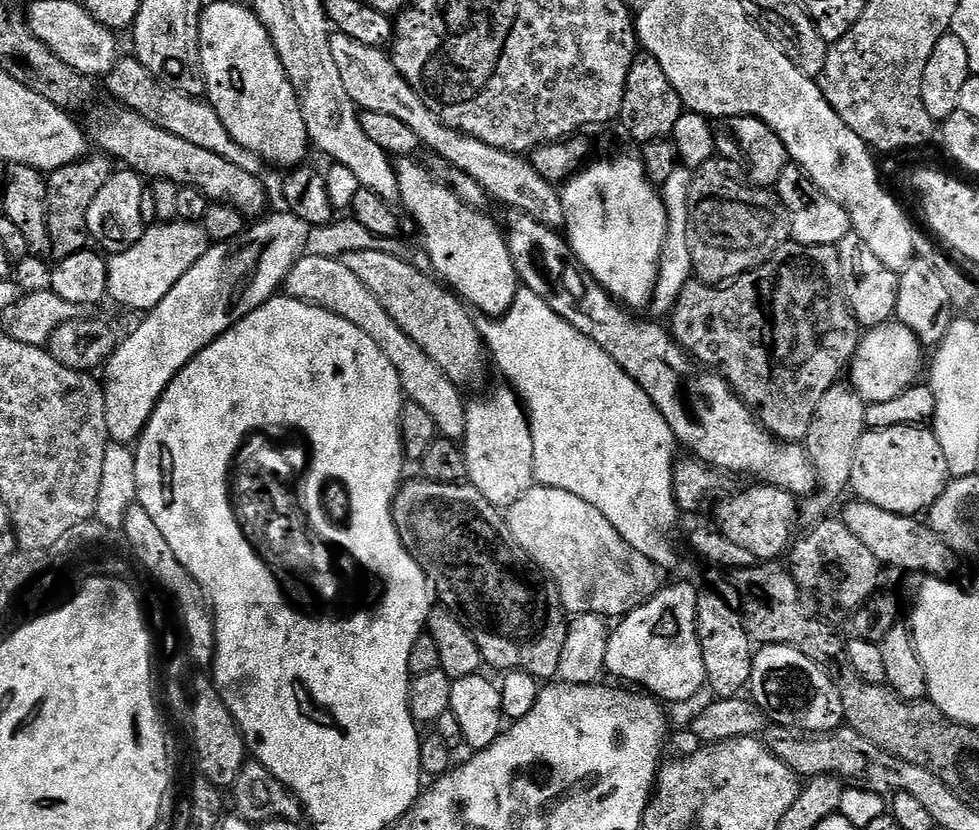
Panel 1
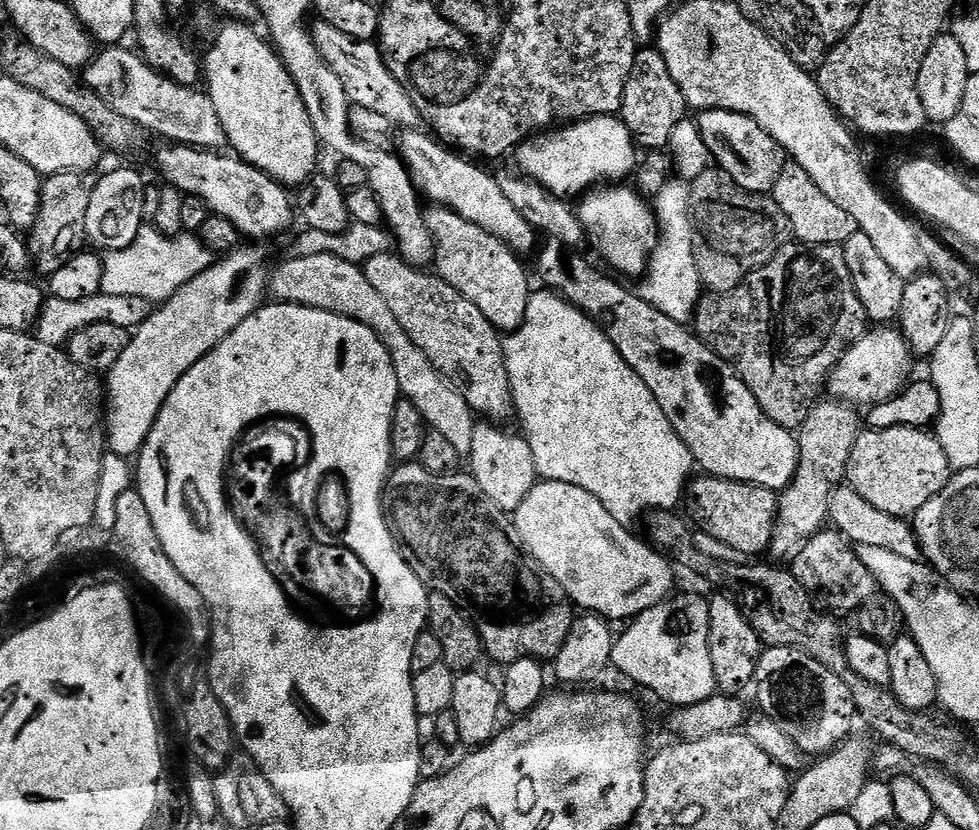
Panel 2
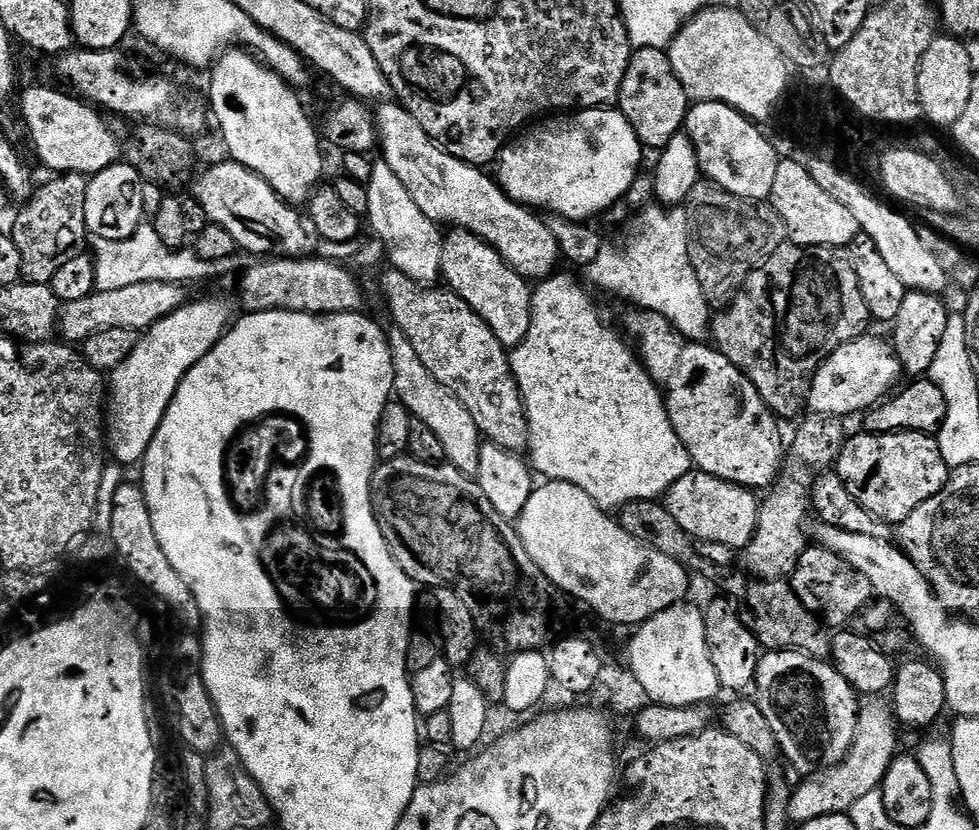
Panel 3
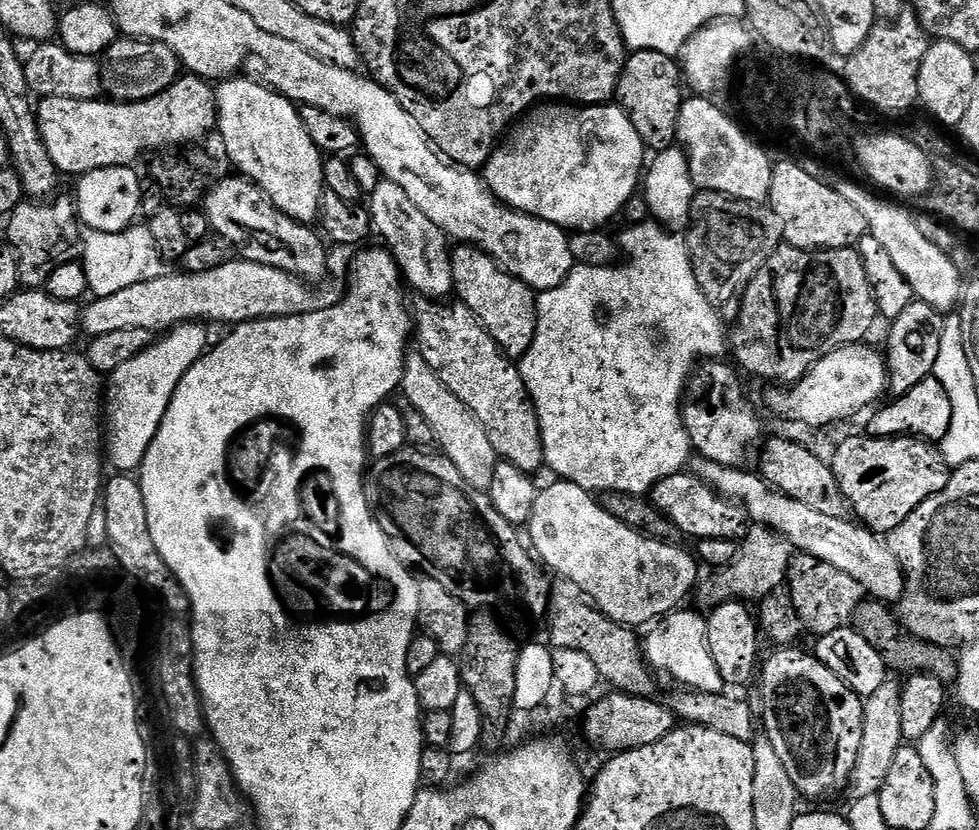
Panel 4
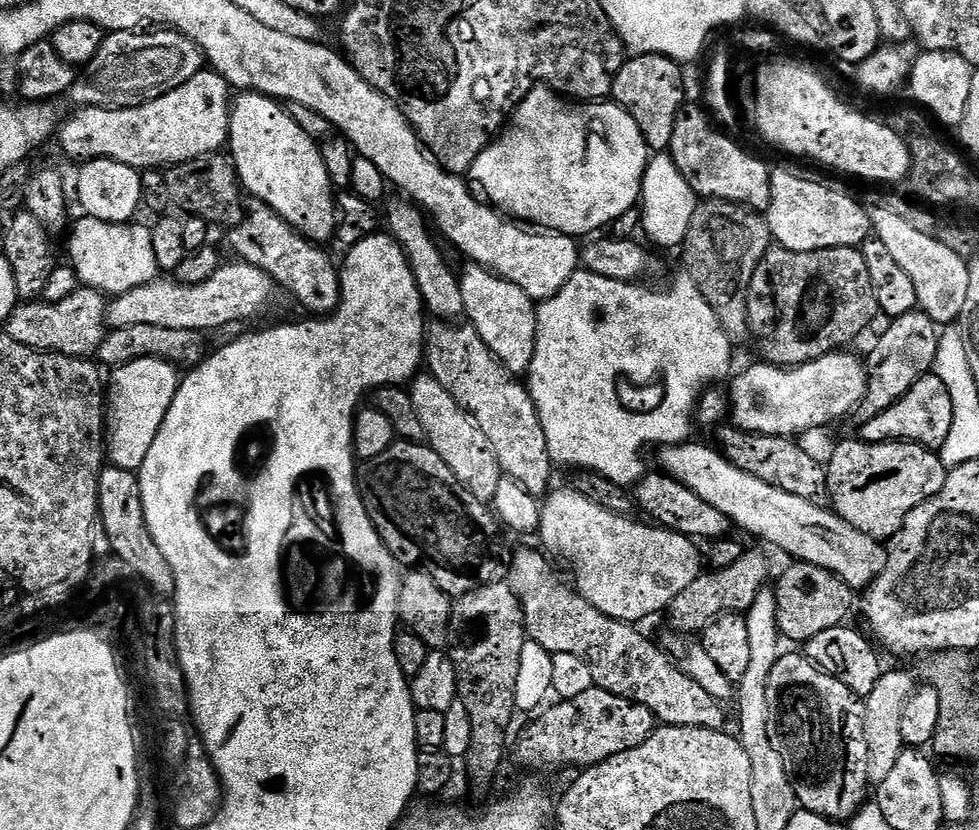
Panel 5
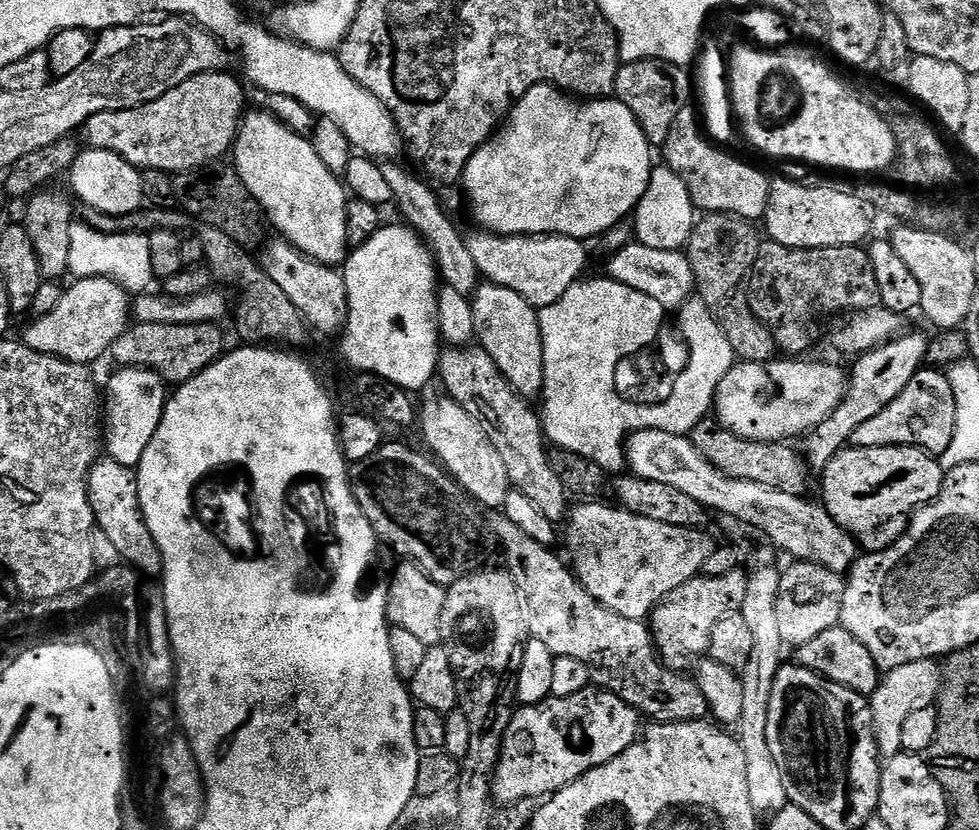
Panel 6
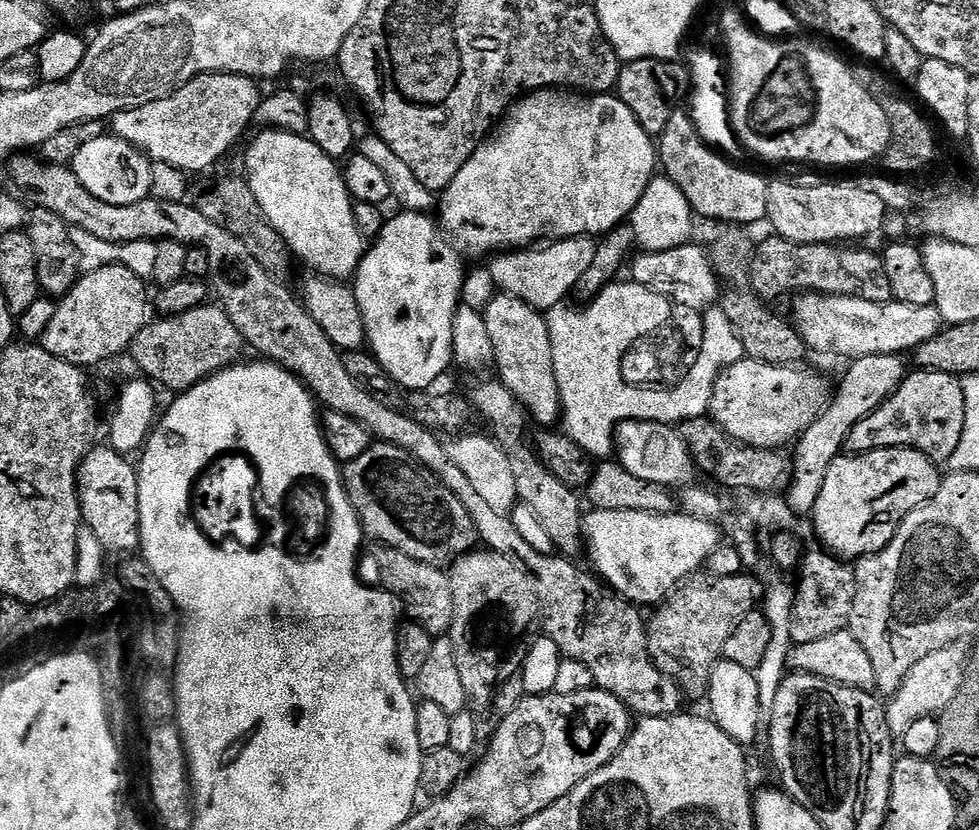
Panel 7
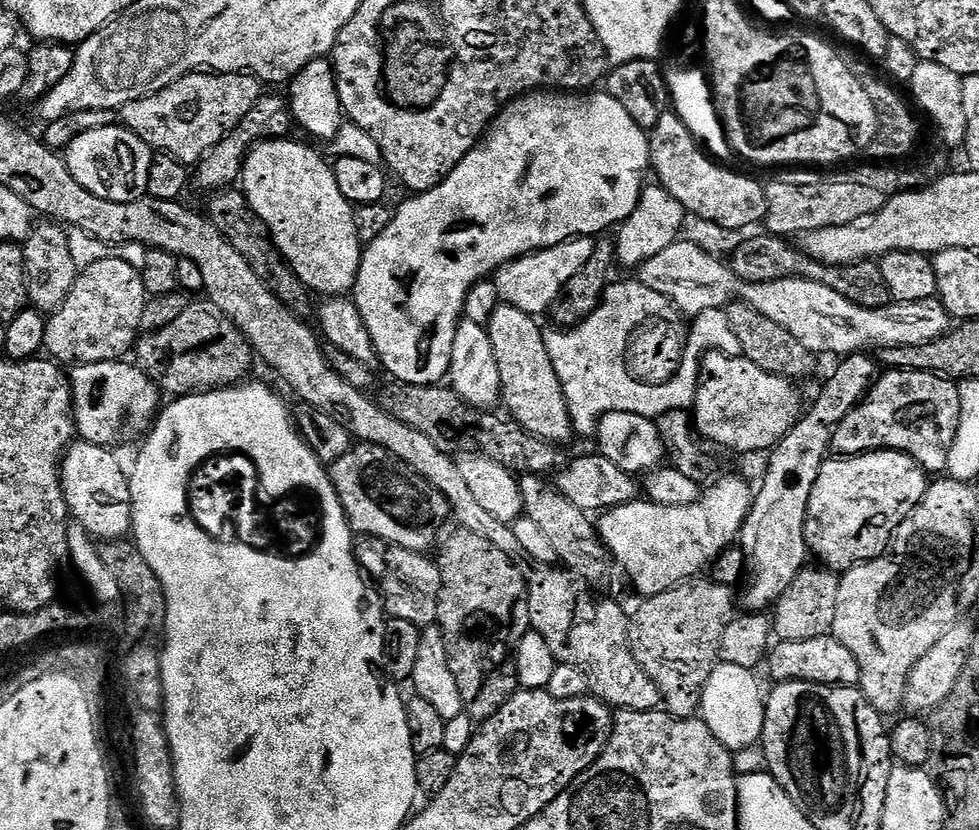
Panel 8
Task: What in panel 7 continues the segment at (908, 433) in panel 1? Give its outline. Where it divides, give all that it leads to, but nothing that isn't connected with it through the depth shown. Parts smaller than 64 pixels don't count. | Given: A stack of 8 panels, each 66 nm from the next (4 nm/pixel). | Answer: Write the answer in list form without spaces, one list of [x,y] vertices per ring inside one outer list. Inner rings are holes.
[[[876,448],[873,452],[842,454],[830,462],[826,482],[822,482],[822,494],[818,494],[818,502],[811,505],[810,512],[831,551],[840,558],[863,558],[881,552],[896,537],[900,523],[920,504],[939,494],[942,472],[936,468],[939,467],[933,461],[912,448]]]

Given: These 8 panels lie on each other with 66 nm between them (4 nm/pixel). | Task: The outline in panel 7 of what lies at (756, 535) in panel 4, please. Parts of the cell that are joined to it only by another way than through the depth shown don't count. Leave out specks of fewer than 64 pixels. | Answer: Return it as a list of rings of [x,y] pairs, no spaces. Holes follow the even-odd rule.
[[[697,574],[684,581],[655,609],[646,624],[648,651],[658,670],[676,681],[689,697],[708,695],[708,679],[712,668],[721,659],[726,638],[736,629],[736,621],[754,611],[751,575],[741,574],[718,578]]]

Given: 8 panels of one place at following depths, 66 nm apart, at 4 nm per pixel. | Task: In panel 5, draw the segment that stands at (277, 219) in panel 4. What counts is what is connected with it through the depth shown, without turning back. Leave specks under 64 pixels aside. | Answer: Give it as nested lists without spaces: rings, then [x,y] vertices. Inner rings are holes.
[[[253,199],[252,205],[245,207],[242,212],[242,219],[239,224],[231,229],[228,240],[232,248],[237,252],[239,259],[245,264],[262,270],[271,278],[273,285],[285,288],[308,314],[331,314],[340,305],[340,273],[338,264],[331,260],[323,252],[319,243],[307,240],[303,234],[297,232],[286,223],[269,204],[263,200]]]

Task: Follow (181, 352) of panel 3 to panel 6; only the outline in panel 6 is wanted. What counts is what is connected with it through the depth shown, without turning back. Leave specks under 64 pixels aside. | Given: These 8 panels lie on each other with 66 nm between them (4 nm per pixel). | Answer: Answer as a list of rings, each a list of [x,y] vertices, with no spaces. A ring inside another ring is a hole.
[[[121,367],[116,371],[120,372],[108,380],[108,392],[106,388],[106,452],[114,462],[135,469],[142,454],[146,454],[146,446],[150,446],[150,438],[154,438],[154,430],[162,422],[166,382],[149,368]]]

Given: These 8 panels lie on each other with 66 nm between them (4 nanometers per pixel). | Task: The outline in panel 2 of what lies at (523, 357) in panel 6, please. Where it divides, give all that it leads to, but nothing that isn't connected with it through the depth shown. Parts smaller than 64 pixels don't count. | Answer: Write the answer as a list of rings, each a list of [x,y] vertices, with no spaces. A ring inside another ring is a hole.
[[[432,206],[424,213],[426,226],[436,243],[434,272],[443,278],[466,302],[474,302],[482,314],[501,334],[513,332],[526,316],[530,295],[528,276],[519,255],[507,248],[494,234],[486,234],[482,226],[466,222],[454,210]]]

